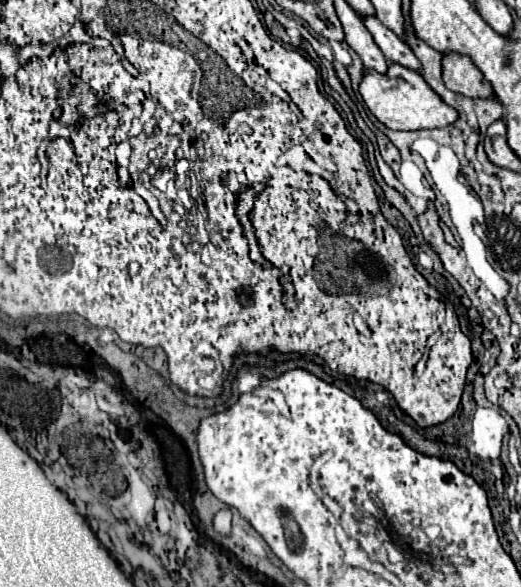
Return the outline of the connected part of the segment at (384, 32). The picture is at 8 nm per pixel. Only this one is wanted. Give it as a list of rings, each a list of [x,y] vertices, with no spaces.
[[[363,16],[361,18],[367,26],[367,30],[373,34],[375,38],[375,44],[381,48],[383,56],[389,60],[389,62],[397,62],[401,66],[407,66],[411,70],[419,70],[421,64],[419,60],[413,56],[413,52],[405,46],[405,42],[395,36],[395,32],[391,32],[385,24],[379,24],[379,18],[377,16]]]

